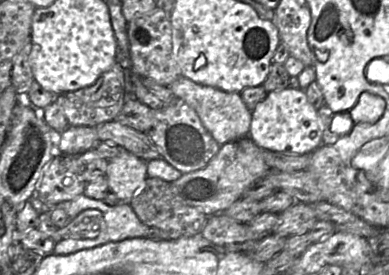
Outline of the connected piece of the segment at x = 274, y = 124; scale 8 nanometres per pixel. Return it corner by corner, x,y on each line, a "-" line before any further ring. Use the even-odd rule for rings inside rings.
284,88
268,92
251,110
249,137
263,150
286,154
312,153
322,144
322,126
317,110
308,101
305,90

